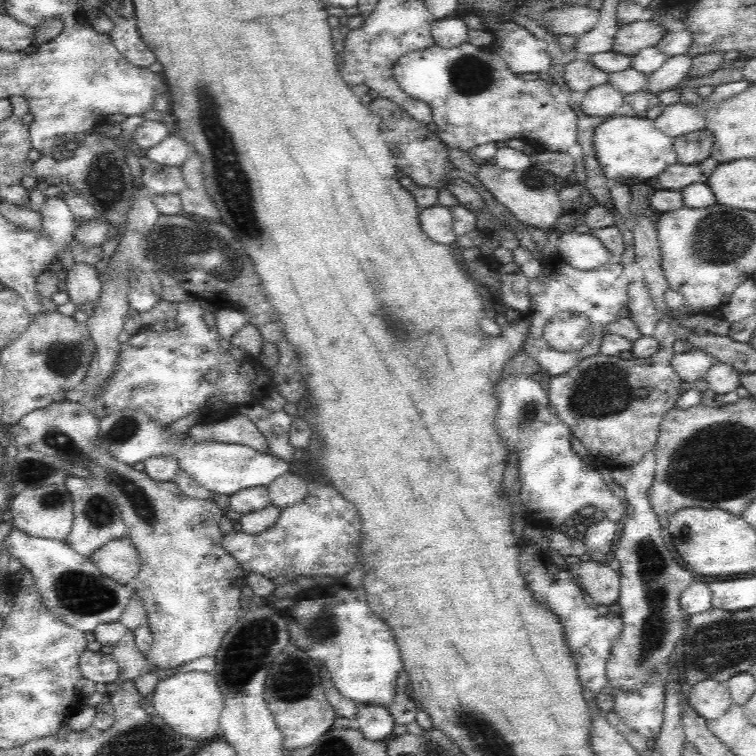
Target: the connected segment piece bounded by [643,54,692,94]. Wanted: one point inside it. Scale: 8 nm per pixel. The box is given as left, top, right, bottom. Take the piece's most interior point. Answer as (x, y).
(670, 74)

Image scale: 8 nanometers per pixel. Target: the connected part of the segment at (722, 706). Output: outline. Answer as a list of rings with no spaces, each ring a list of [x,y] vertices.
[[[701,680],[692,685],[685,695],[690,706],[706,720],[722,716],[732,704],[727,681]]]

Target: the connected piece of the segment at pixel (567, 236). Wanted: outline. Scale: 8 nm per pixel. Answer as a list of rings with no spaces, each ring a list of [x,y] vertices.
[[[563,232],[556,243],[556,250],[559,259],[582,271],[594,270],[605,262],[616,260],[591,232]]]

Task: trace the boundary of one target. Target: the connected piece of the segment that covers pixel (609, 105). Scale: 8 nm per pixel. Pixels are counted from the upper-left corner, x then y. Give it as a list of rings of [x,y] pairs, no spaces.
[[[608,83],[591,88],[585,95],[579,96],[581,112],[588,116],[612,116],[624,104],[624,95]]]

